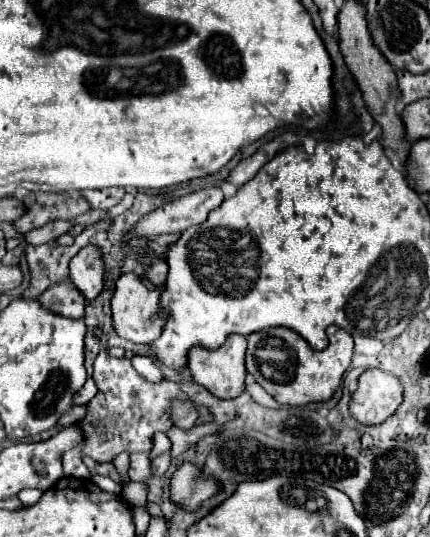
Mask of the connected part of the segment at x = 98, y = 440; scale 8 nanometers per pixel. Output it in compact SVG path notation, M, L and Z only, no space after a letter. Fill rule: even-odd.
M100 350L100 354L96 356L92 378L98 386L98 394L86 404L86 416L78 422L84 440L62 456L64 476L90 478L82 456L90 456L96 462L114 462L114 458L122 452L150 452L154 434L168 434L168 430L174 426L170 418L172 402L192 402L176 382L166 378L156 384L148 382L132 368L128 358L112 358L106 350Z

